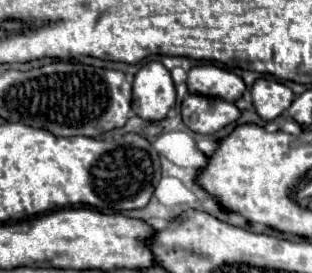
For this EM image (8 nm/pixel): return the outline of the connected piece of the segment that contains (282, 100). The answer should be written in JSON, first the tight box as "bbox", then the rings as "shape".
{"bbox":[251,79,295,121],"shape":[[[257,79],[255,85],[251,87],[251,97],[253,97],[253,107],[257,109],[259,117],[263,121],[273,121],[293,103],[295,95],[281,81]]]}

